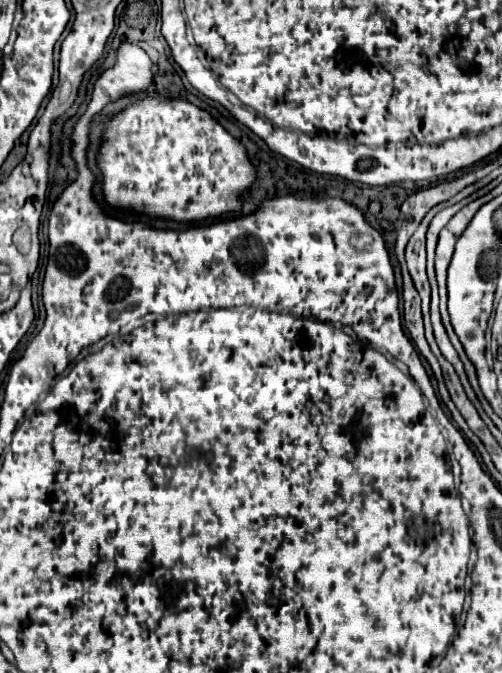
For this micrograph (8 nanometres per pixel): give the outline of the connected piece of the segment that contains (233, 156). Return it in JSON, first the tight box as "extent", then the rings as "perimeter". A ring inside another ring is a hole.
{"extent":[98,97,256,221],"perimeter":[[[148,97],[110,117],[102,137],[104,143],[100,147],[98,161],[102,169],[104,201],[126,211],[166,217],[174,221],[200,221],[228,211],[238,211],[242,207],[240,193],[256,179],[256,169],[246,157],[246,149],[206,111],[184,99],[168,101],[162,97]]]}

